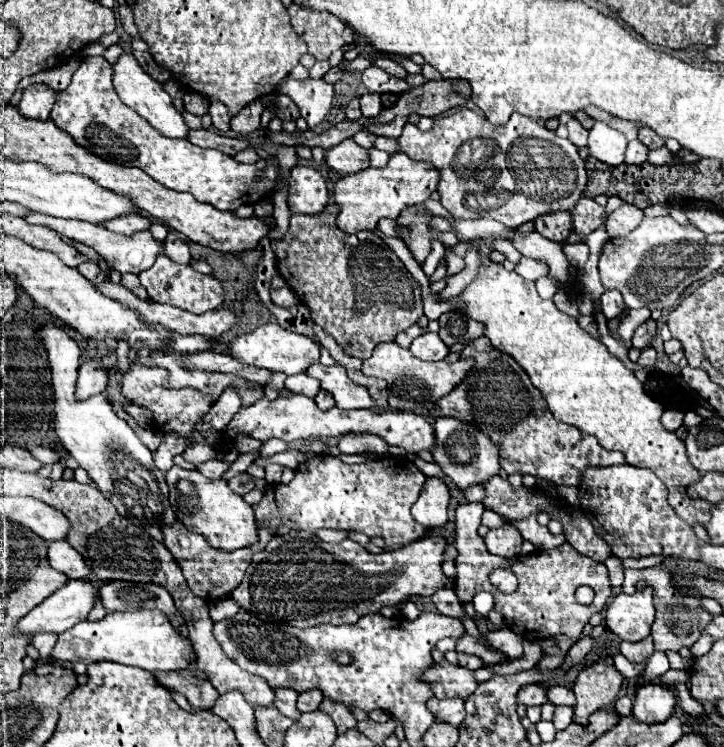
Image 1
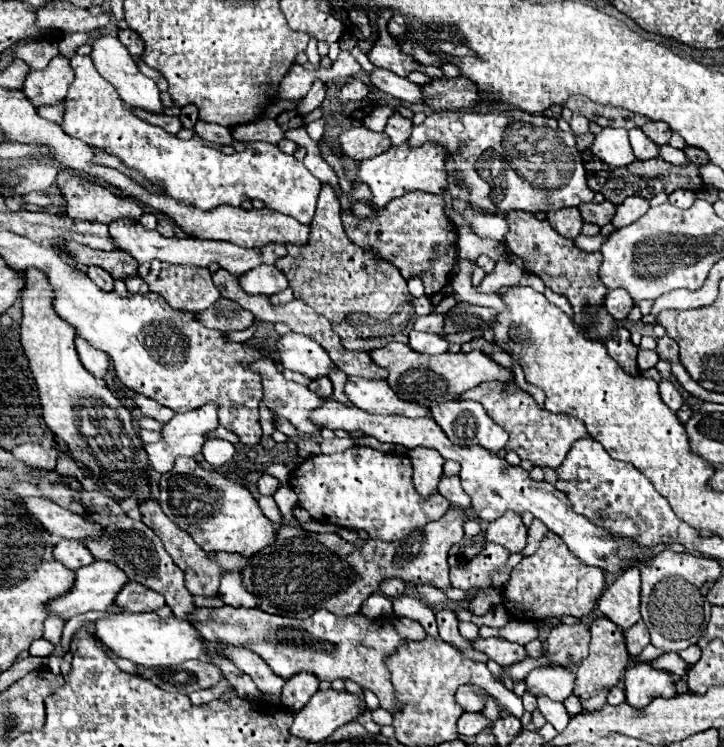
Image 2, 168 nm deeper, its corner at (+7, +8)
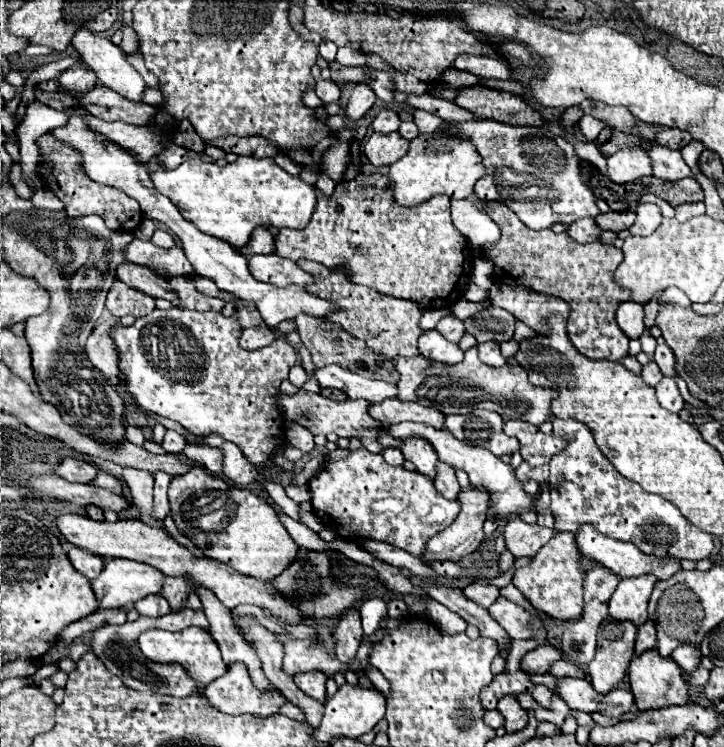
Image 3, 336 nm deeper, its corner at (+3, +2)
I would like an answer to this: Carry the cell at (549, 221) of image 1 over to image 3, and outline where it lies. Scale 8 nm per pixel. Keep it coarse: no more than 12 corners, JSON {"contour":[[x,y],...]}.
{"contour":[[578,218],[566,230],[576,242],[596,242],[594,218]]}

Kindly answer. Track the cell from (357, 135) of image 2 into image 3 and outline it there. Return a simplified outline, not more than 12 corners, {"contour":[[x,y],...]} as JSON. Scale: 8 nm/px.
{"contour":[[399,132],[372,134],[364,154],[388,166],[408,152]]}

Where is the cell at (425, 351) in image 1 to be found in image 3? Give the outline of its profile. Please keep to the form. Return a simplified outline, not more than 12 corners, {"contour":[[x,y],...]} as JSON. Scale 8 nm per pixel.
{"contour":[[436,330],[418,338],[424,358],[456,364],[464,358],[458,344],[448,342]]}

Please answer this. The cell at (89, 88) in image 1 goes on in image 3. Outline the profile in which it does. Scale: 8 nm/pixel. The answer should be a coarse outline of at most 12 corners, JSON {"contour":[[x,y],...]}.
{"contour":[[274,158],[142,166],[202,232],[306,228],[318,200]]}

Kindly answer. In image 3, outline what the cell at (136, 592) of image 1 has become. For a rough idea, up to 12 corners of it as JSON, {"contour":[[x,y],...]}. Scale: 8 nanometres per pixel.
{"contour":[[160,594],[138,600],[134,608],[150,618],[172,612]]}

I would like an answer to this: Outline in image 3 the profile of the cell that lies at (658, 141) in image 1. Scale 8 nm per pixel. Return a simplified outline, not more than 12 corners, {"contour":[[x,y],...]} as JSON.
{"contour":[[664,128],[654,142],[670,150],[684,148],[690,134],[684,130]]}

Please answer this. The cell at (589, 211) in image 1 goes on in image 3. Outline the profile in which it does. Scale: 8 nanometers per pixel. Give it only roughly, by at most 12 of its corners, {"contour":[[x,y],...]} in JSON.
{"contour":[[634,212],[598,214],[602,230],[620,232],[632,226]]}

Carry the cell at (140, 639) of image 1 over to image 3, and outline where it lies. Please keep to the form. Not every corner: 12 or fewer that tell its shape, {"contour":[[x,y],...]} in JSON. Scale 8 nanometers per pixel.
{"contour":[[154,628],[136,642],[148,660],[180,664],[204,686],[228,672],[200,628]]}

